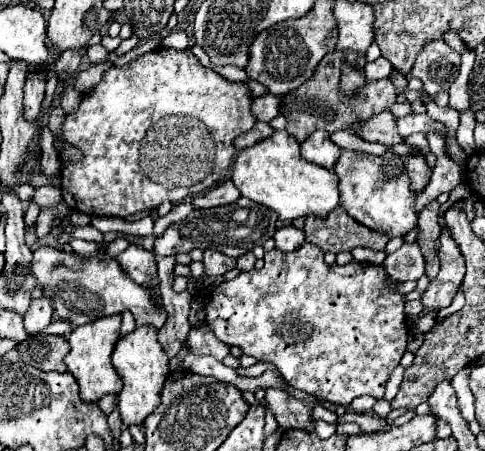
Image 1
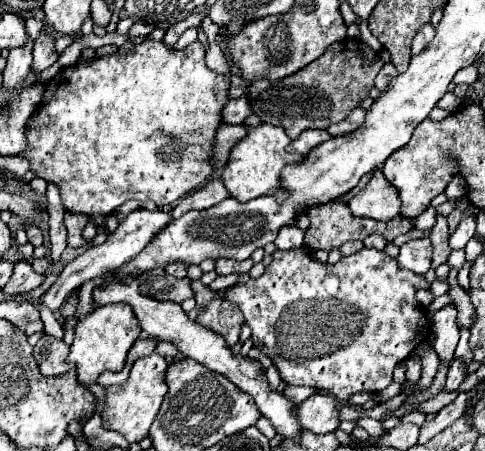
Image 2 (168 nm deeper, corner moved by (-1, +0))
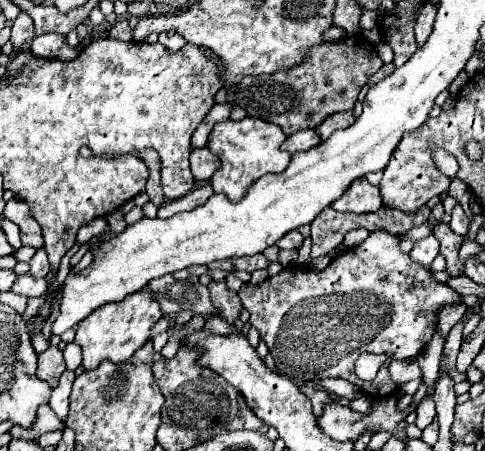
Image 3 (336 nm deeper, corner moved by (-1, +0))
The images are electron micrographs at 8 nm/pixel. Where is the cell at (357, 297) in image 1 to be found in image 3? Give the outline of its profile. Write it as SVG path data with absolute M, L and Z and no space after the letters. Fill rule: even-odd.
M372 232L360 246L346 250L320 272L284 268L262 284L240 288L238 296L250 312L250 324L260 332L284 376L304 382L344 378L372 398L396 392L388 372L390 360L416 358L424 348L424 332L426 342L430 342L438 324L438 306L454 304L460 298L452 288L436 282L430 270L412 264L410 256L400 252L398 242L388 232ZM332 294L336 298L326 298ZM364 352L388 356L372 382L360 380L354 372L354 362Z

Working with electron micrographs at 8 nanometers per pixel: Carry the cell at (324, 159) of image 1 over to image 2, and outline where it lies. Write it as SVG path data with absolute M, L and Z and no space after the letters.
M304 130L296 140L290 142L290 148L302 156L306 156L314 146L330 140L330 134L326 130Z

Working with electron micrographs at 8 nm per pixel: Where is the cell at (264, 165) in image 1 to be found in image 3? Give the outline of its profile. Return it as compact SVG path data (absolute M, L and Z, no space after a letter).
M246 116L244 120L238 122L226 120L216 124L208 140L208 148L220 158L220 168L210 178L214 192L222 192L224 196L228 196L228 200L240 202L246 196L246 190L260 176L270 172L280 172L280 168L284 170L290 162L290 154L280 148L284 138L286 134L280 128L276 128L276 124L268 124L260 118Z

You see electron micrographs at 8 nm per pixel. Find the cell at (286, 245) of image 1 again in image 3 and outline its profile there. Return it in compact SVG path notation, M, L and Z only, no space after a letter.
M288 232L288 236L284 236L282 240L278 240L278 248L288 248L288 250L296 250L302 244L302 234L300 232Z

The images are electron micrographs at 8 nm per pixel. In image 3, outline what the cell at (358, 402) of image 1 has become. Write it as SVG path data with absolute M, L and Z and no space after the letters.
M340 378L320 380L320 386L326 388L328 392L332 392L332 394L336 394L336 396L340 396L340 398L348 398L348 400L356 400L356 398L362 396L362 392L360 392L354 384L346 382L346 380L340 380Z

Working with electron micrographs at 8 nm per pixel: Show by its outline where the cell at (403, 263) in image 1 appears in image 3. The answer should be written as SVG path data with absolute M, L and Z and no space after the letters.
M428 236L428 238L424 238L424 240L414 242L414 248L412 248L412 252L410 252L410 258L412 258L416 264L424 266L424 268L430 268L432 260L434 260L436 256L438 256L438 240L436 240L434 236Z

